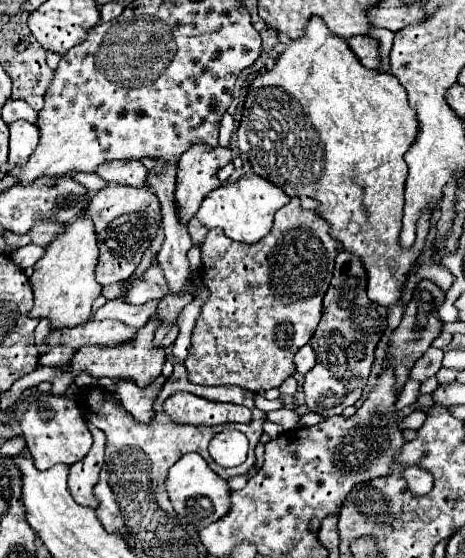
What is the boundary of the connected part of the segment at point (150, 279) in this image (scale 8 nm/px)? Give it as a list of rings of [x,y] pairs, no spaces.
[[[149,267],[141,277],[129,277],[123,281],[121,301],[129,301],[133,305],[143,305],[151,299],[161,299],[169,293],[167,281],[159,267]]]

